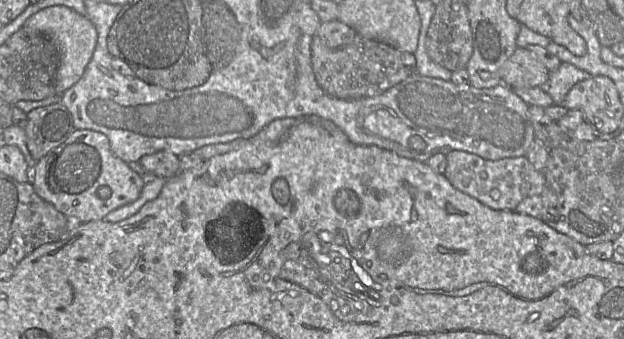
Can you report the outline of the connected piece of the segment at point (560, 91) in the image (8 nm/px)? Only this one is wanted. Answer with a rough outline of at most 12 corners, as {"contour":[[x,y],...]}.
{"contour":[[568,62],[539,86],[562,104],[569,90],[591,75]]}

